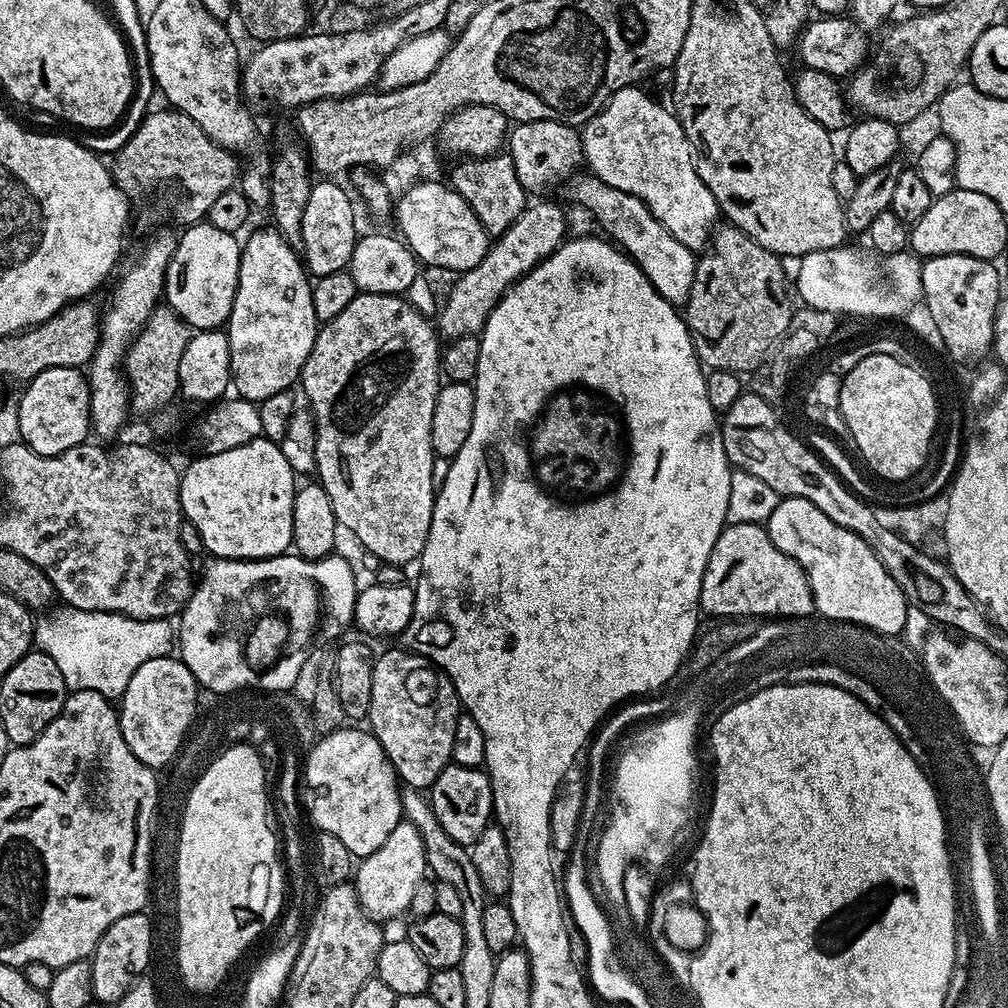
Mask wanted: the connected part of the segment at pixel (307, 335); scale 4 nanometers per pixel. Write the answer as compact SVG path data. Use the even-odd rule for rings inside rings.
M267 227L258 229L248 241L243 241L234 306L230 310L226 325L232 363L231 387L237 397L253 402L274 398L274 394L289 391L293 387L291 384L295 385L299 381L318 331L309 273L297 249L290 247L286 238L282 238L282 234L276 231L275 227Z

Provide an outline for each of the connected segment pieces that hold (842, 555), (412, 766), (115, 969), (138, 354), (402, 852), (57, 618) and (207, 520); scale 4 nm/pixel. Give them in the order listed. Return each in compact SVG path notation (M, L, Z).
M797 496L781 499L766 521L768 536L802 570L808 573L813 601L819 601L824 612L845 617L850 624L863 624L883 636L900 636L908 624L910 605L898 582L882 566L874 550L858 534L830 522L822 510Z
M407 650L399 651L381 651L376 657L374 691L370 694L370 710L366 724L372 735L378 738L397 777L407 787L428 790L452 759L454 726L462 714L460 699L456 697L456 691L448 677L433 667L425 656Z
M144 912L126 914L126 918L118 918L118 922L114 922L114 926L110 926L110 930L106 930L106 934L102 934L98 946L93 950L90 957L92 994L97 1001L101 1000L102 1003L108 1004L108 1006L115 1006L127 994L130 986L147 973L144 971L147 970L148 959L152 956L152 924L146 917L147 915Z
M158 306L144 323L143 330L133 338L124 356L123 370L128 377L130 408L133 413L159 413L172 399L177 399L180 383L178 382L178 362L182 362L182 350L192 337L193 329L178 315L173 308Z
M401 819L400 824L390 830L390 838L386 838L386 842L382 842L374 854L363 857L355 865L354 887L362 910L377 922L405 915L410 906L410 898L414 898L414 890L425 883L428 871L422 834L410 821Z
M71 609L68 633L64 636L64 616L55 612L41 615L44 617L35 621L34 644L54 658L66 686L73 692L94 690L109 698L119 698L142 662L169 655L174 648L174 628L167 619L135 620L122 613Z
M259 438L246 442L245 445L235 446L232 450L225 450L221 453L210 453L208 455L197 455L197 460L183 469L180 477L180 506L183 512L183 519L196 527L198 534L202 534L204 552L222 560L269 560L271 556L283 556L293 547L292 545L292 511L294 510L294 500L298 489L298 476L293 472L290 463L280 449L279 443L275 440L265 440Z

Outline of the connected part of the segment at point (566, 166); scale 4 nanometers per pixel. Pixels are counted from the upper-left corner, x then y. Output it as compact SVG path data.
M557 120L517 123L507 133L506 152L512 157L518 182L522 182L526 190L548 188L551 184L563 185L564 181L581 167L584 159L581 133L573 125L563 124Z

